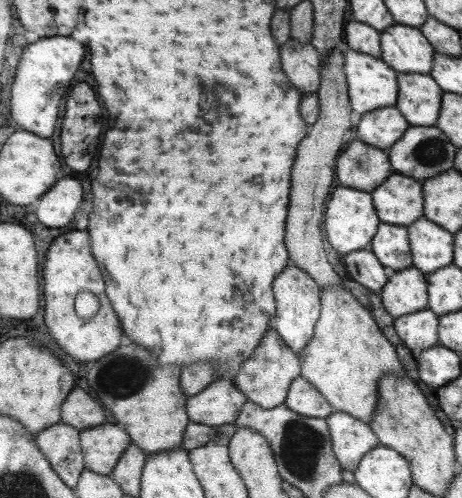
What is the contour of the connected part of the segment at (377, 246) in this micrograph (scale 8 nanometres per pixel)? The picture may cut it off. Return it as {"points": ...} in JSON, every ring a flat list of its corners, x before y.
{"points":[[381,222,370,250,383,266,395,272,413,265,412,246,409,244,409,230,406,226]]}

